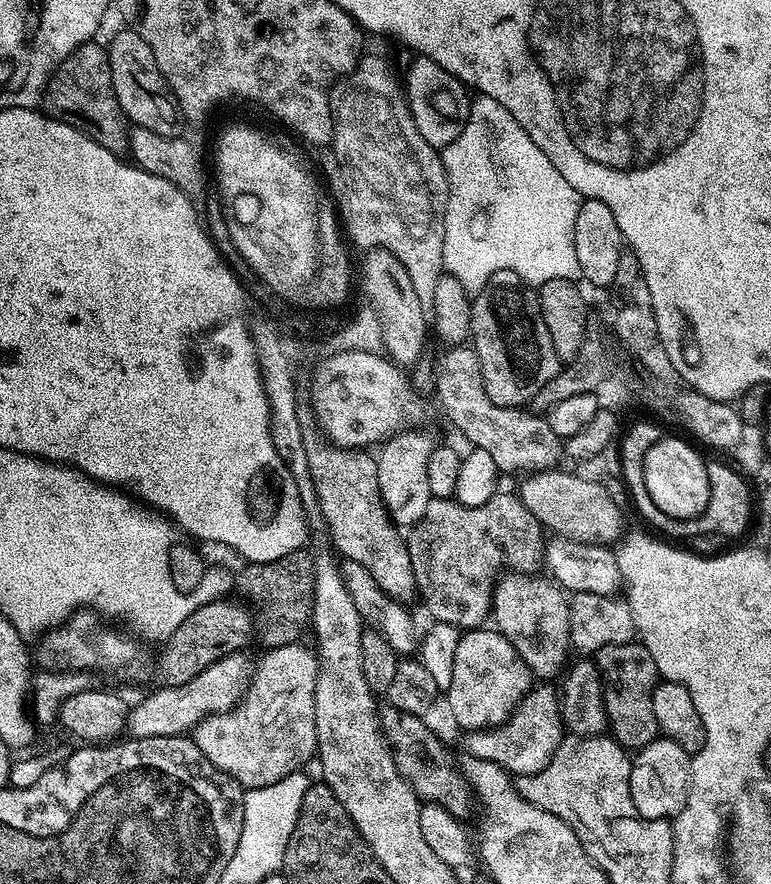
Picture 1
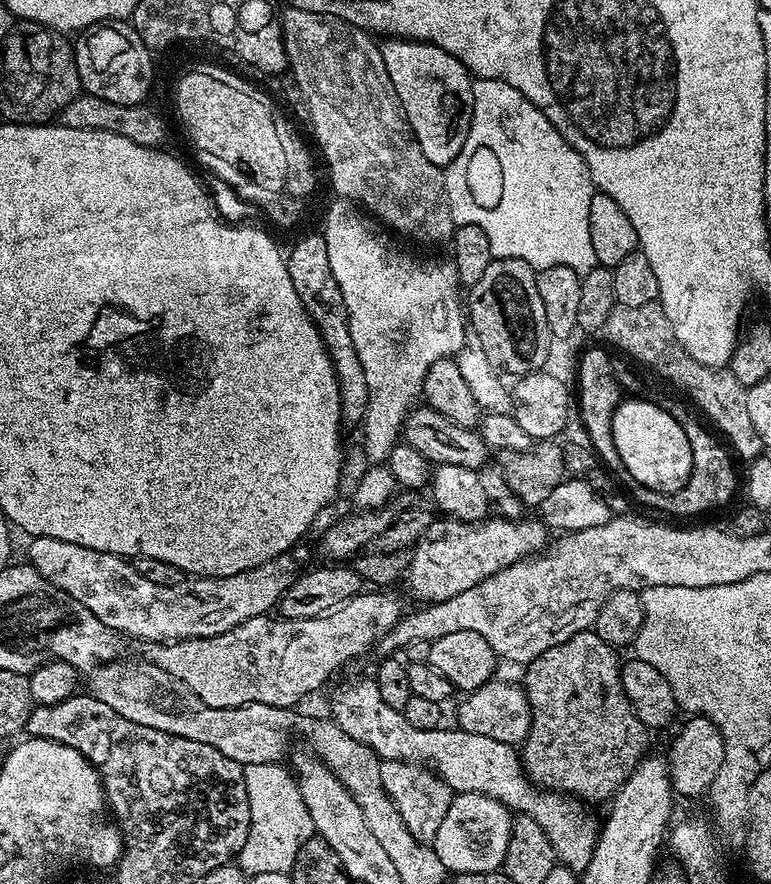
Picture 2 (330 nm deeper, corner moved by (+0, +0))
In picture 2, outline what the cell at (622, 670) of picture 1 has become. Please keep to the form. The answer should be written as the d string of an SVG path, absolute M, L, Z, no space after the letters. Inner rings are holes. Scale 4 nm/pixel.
M589 630L574 634L574 638L558 646L550 646L546 654L538 654L538 658L523 669L522 687L530 702L532 721L522 745L522 763L533 785L596 804L599 800L607 801L644 759L649 751L650 732L638 714L634 714L630 698L626 698L626 690L622 690L622 660L616 656L619 656L617 649L602 642L595 630Z

